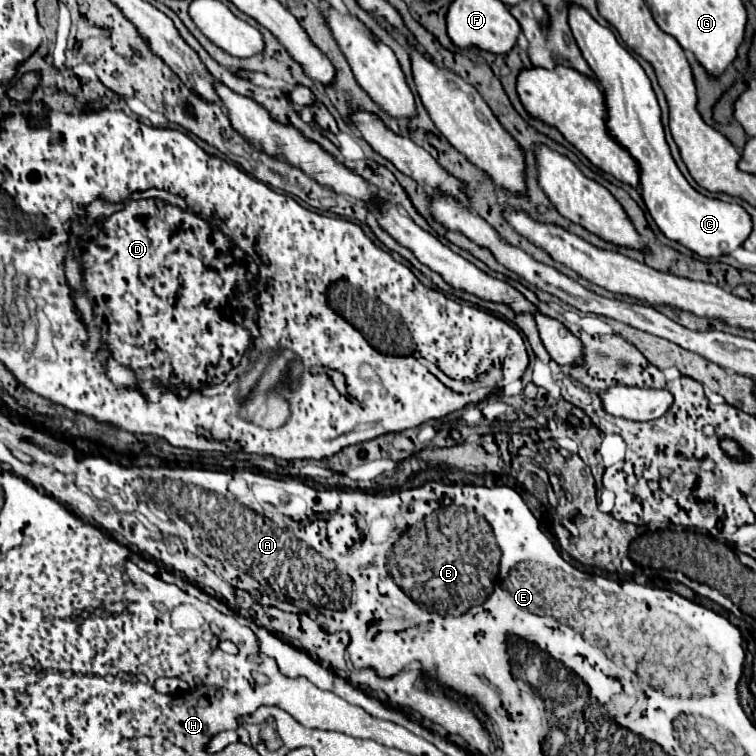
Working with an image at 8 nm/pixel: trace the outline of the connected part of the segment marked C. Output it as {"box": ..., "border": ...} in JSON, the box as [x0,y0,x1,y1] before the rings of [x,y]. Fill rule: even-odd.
{"box":[570,5,752,257],"border":[[[578,5],[570,7],[570,27],[584,59],[592,67],[596,81],[606,93],[608,131],[622,147],[632,153],[640,165],[642,197],[660,231],[668,239],[682,243],[700,257],[730,255],[752,233],[752,217],[748,211],[738,203],[706,197],[684,179],[664,139],[660,107],[652,85],[640,63],[616,41],[614,33],[608,27],[596,23],[590,13]]]}

